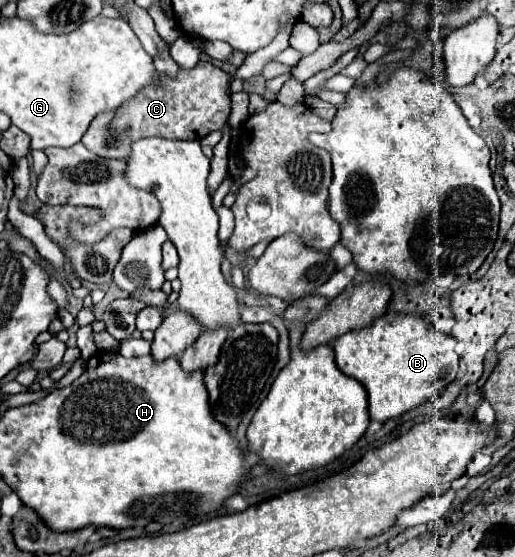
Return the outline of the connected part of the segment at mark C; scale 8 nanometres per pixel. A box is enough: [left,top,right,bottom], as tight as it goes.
[83,62,229,158]

